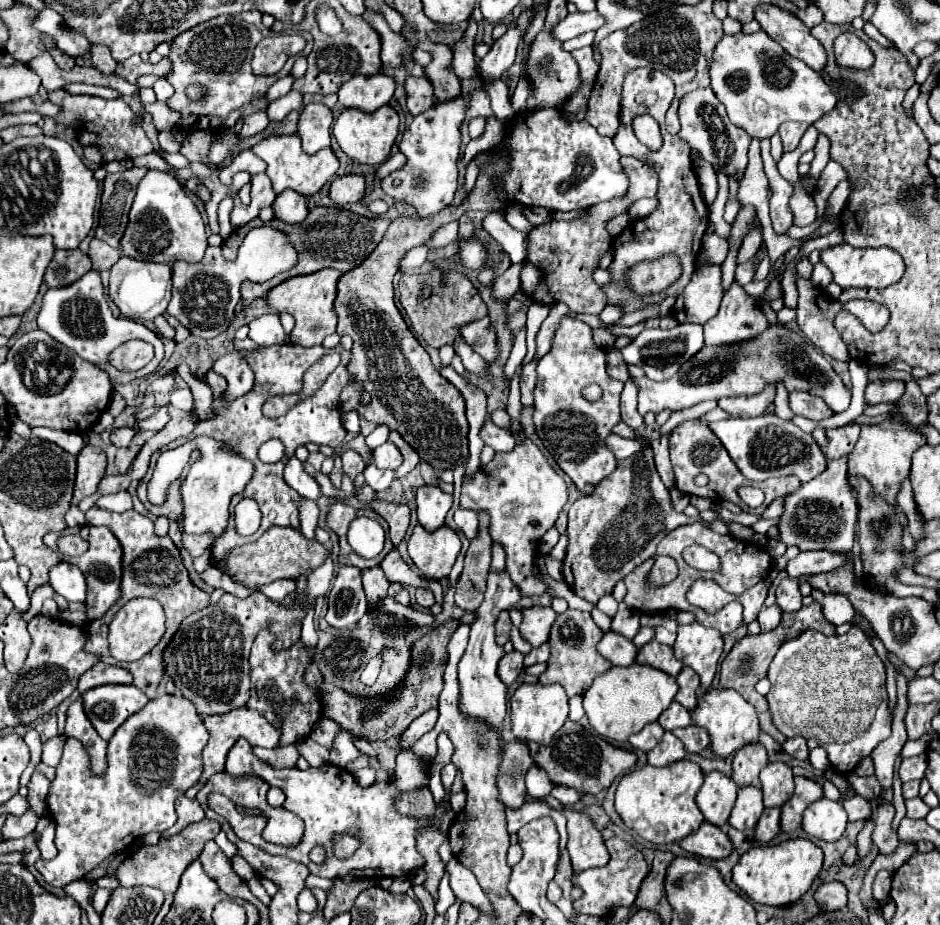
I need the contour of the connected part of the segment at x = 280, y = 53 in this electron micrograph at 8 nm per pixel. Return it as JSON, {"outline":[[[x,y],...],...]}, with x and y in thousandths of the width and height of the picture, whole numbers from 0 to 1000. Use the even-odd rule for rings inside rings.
{"outline":[[[294,38],[281,40],[268,62],[268,77],[272,81],[291,81],[300,75],[309,59],[315,59],[323,53],[326,44],[319,38]]]}

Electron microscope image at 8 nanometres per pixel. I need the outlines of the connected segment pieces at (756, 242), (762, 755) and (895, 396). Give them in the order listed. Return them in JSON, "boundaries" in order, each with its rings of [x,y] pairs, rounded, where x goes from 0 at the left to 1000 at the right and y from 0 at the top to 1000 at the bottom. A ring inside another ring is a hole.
{"boundaries":[[[[809,248],[800,249],[789,262],[789,267],[785,274],[784,285],[791,284],[802,278],[812,259],[812,253]]],[[[798,803],[791,805],[779,823],[779,844],[785,851],[794,851],[794,849],[802,849],[806,851],[806,836],[817,827],[817,818],[815,818],[815,810],[809,803]]],[[[930,412],[921,416],[921,436],[955,436],[962,425],[962,412]]]]}

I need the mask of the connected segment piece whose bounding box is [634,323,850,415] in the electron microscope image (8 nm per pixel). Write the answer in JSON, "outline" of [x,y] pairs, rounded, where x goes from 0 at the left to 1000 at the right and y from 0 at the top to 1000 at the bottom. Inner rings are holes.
{"outline":[[[819,349],[819,354],[800,364],[800,366],[794,366],[789,371],[774,371],[774,373],[749,373],[736,388],[732,388],[732,392],[728,392],[723,397],[723,401],[711,410],[711,412],[704,412],[704,414],[694,414],[689,408],[683,408],[683,410],[674,410],[681,425],[679,425],[679,444],[681,449],[687,449],[689,444],[694,446],[700,446],[704,442],[713,442],[713,444],[721,444],[721,442],[728,442],[728,440],[736,440],[740,436],[747,436],[747,434],[764,434],[768,429],[785,429],[785,427],[804,427],[809,425],[815,416],[828,416],[828,414],[834,414],[836,423],[840,425],[843,421],[845,423],[857,423],[866,429],[874,429],[874,434],[879,436],[879,440],[885,444],[885,446],[896,446],[902,442],[904,438],[904,423],[900,421],[900,416],[896,414],[894,405],[885,399],[885,395],[881,392],[881,388],[868,379],[868,375],[864,375],[864,371],[860,371],[851,360],[843,358],[840,354],[836,354],[834,349]]]}

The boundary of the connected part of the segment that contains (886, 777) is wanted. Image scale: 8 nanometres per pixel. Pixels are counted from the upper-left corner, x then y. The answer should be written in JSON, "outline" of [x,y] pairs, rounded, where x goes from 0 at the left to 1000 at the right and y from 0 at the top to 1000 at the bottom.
{"outline":[[[955,728],[955,758],[951,764],[951,777],[949,777],[949,795],[945,801],[936,803],[936,808],[932,808],[932,812],[926,816],[930,821],[930,829],[932,829],[932,842],[936,844],[936,849],[940,853],[949,851],[949,840],[951,840],[951,823],[953,816],[960,812],[966,795],[964,795],[964,786],[962,786],[962,771],[966,769],[966,756],[964,756],[964,734]]]}

